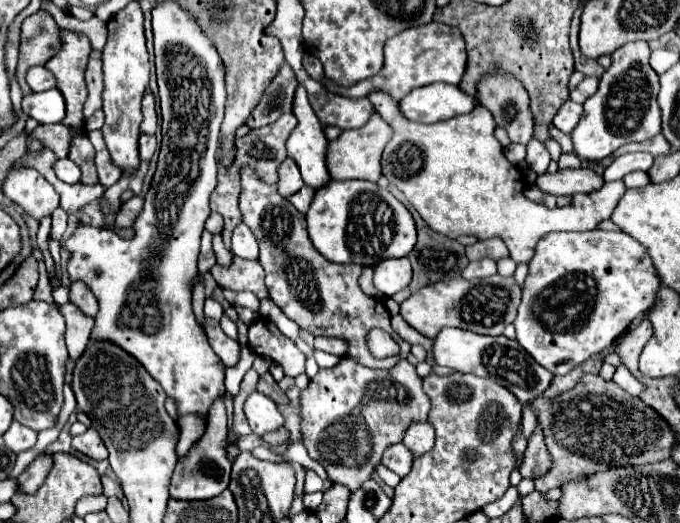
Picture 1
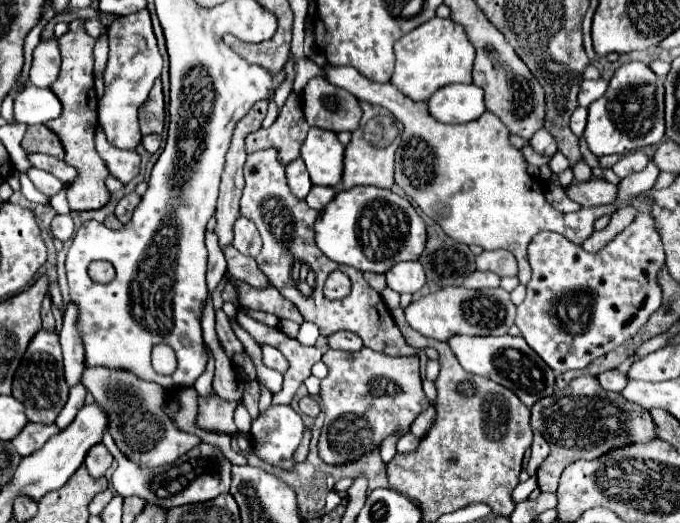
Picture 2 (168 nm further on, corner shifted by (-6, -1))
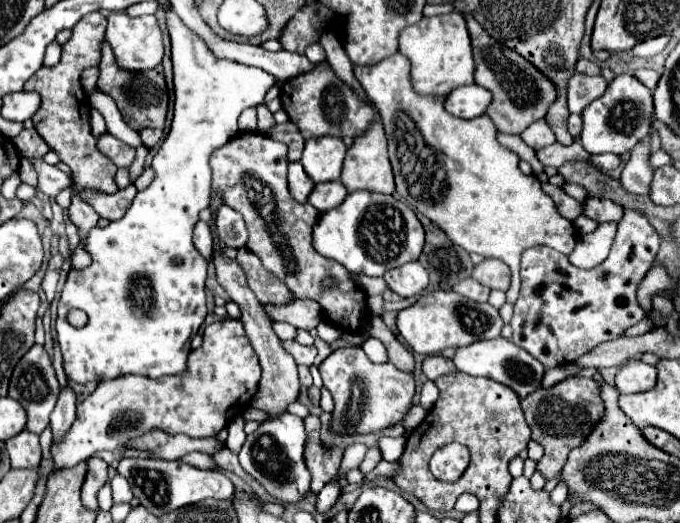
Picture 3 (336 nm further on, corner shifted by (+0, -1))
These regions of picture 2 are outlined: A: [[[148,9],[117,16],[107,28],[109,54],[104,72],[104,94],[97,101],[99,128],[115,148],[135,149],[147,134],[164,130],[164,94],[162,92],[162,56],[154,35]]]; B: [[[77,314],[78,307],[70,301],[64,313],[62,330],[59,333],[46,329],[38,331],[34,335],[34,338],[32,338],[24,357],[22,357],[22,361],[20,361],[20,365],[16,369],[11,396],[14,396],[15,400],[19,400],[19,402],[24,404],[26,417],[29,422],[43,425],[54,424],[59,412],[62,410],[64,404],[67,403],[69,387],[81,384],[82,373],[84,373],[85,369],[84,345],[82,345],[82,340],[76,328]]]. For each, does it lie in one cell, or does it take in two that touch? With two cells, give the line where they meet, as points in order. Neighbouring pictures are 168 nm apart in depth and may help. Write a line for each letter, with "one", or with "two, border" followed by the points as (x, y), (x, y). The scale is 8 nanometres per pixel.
A: two, border (159, 77), (155, 80), (149, 94), (137, 110), (139, 131), (143, 136)
B: two, border (59, 333), (63, 378), (69, 386)

